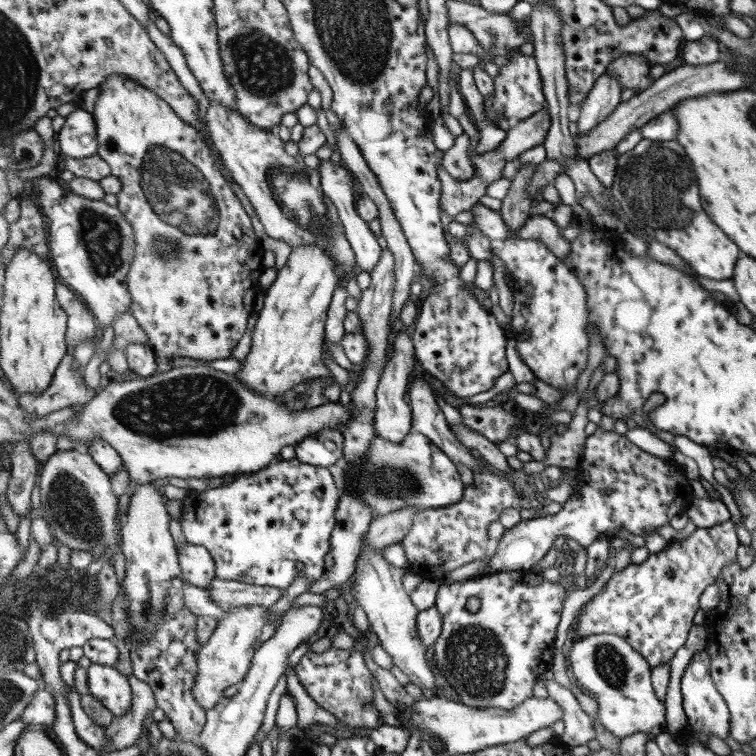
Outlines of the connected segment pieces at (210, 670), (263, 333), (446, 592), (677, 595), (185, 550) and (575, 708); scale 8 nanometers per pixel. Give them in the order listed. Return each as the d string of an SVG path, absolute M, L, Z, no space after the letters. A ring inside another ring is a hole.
M264 606L237 607L226 611L226 615L219 620L217 627L209 640L200 647L199 672L195 680L193 695L197 703L209 712L225 699L225 690L229 686L240 686L251 669L254 656L257 652L255 640L261 636L265 628L266 612Z
M301 245L293 249L286 265L279 271L277 280L264 290L264 306L258 314L258 321L252 332L252 346L242 361L242 369L236 374L242 383L251 390L265 394L267 398L287 397L298 387L316 376L331 376L331 370L323 363L325 351L326 323L334 294L343 282L339 266L321 248L314 245Z
M525 569L487 573L442 584L435 605L442 614L444 625L432 652L437 669L461 697L460 703L471 707L509 710L532 698L537 681L543 678L545 671L550 671L554 666L555 638L561 624L564 599L567 600L567 588L563 588L559 581L551 582L538 572ZM471 596L480 600L476 613L467 610L467 600Z
M727 520L711 528L697 528L685 540L671 541L663 551L651 553L649 560L641 564L628 564L619 571L613 571L604 587L581 607L571 627L577 634L575 639L595 634L616 634L626 638L652 668L672 662L695 626L693 620L700 608L700 598L708 586L715 585L719 580L723 567L736 560L739 545L733 523Z
M187 545L178 548L183 578L189 583L207 589L217 576L216 562L204 546Z
M554 680L547 682L550 698L561 705L563 711L563 733L557 738L568 747L583 746L597 737L595 720L583 710L579 700L569 688L563 688Z

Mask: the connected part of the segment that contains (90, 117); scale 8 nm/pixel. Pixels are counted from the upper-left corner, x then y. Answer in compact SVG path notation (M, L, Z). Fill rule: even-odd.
M77 107L66 119L57 136L61 156L87 158L95 156L100 149L98 126L94 114Z

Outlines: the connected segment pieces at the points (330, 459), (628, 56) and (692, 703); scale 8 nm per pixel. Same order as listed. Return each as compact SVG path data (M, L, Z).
M323 429L297 443L295 458L313 466L336 468L344 459L345 445L341 429Z
M626 52L616 58L605 73L617 77L629 95L637 95L647 90L654 82L649 79L654 65L643 53Z
M701 651L693 656L683 681L681 681L683 708L688 718L688 724L681 734L685 747L689 742L700 742L707 745L711 737L727 740L730 735L730 712L725 698L719 693L711 673L711 655Z

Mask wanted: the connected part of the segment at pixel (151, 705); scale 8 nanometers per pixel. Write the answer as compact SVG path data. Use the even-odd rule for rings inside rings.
M132 668L129 673L127 678L131 684L131 692L133 692L133 707L123 717L116 717L113 723L107 727L111 742L109 742L109 746L103 747L99 751L113 752L113 750L127 749L142 742L151 712L158 708L158 700L151 685L137 679L137 676L132 673Z

